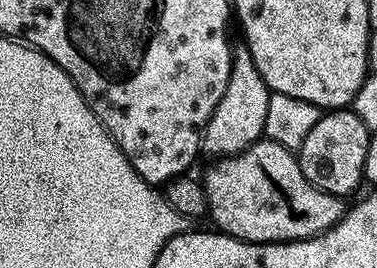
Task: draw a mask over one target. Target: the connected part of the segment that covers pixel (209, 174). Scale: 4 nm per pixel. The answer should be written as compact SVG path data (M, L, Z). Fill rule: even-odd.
M269 138L256 141L234 156L215 159L211 164L214 165L204 175L209 219L214 219L213 227L217 231L235 236L238 240L247 240L250 244L284 244L287 240L320 236L342 220L348 207L343 197L328 194L308 182L308 178L304 178L304 170L300 170L297 155Z

